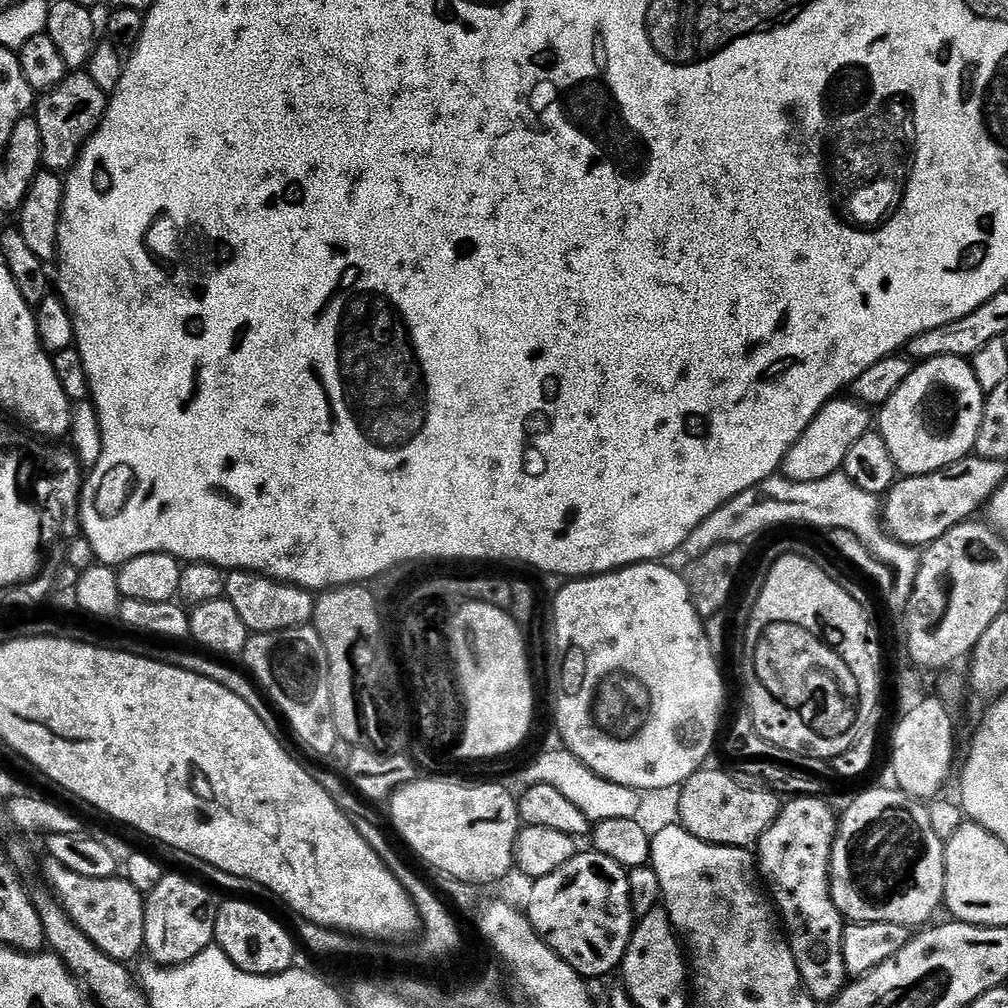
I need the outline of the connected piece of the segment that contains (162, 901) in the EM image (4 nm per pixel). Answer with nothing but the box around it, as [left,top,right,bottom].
[144,874,218,966]

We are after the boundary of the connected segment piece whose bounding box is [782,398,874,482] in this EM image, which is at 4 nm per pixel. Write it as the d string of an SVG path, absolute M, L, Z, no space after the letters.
M837 398L828 404L806 426L806 430L792 444L788 457L782 465L782 472L789 480L796 482L818 482L827 476L837 475L844 467L846 454L850 454L850 446L862 438L873 427L874 416L870 413L869 405L861 404L855 398Z

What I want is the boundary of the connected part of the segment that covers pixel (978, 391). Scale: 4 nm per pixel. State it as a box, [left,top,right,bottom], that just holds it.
[878,356,986,476]

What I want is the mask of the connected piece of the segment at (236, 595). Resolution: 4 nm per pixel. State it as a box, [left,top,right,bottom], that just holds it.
[224,571,316,634]

